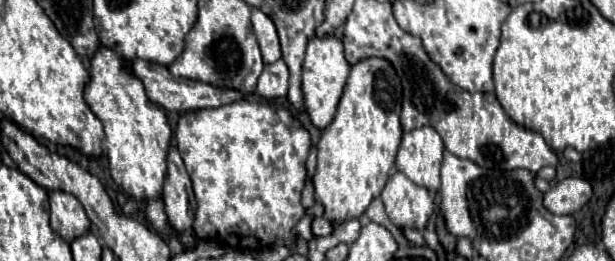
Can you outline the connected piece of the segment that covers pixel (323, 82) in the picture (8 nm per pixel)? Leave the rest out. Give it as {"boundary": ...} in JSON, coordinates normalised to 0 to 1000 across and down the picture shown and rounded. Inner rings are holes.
{"boundary":[[[545,134],[502,149],[496,234],[493,234],[491,352],[494,402],[499,410],[499,433],[502,433],[502,448],[506,448],[512,487],[525,494],[541,464],[548,395],[554,379],[561,310],[567,295],[567,264],[571,264],[571,249],[561,226],[561,195],[558,195],[554,149],[548,149]]]}

